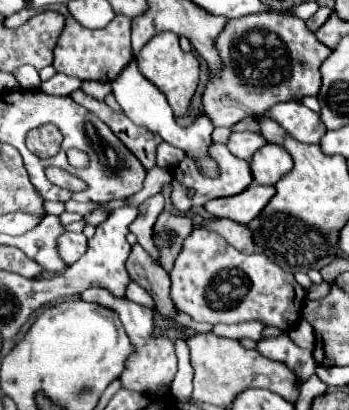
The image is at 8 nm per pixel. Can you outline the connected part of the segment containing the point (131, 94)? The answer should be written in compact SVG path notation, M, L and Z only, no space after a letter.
M132 61L122 73L120 77L116 77L116 81L112 81L112 93L116 97L116 101L120 103L122 111L136 123L136 125L142 125L142 127L148 127L152 129L156 135L160 135L166 143L174 145L174 147L180 147L188 153L188 157L192 157L204 173L208 175L216 175L216 163L208 157L208 147L210 147L210 135L212 135L212 121L206 117L206 115L200 115L190 127L180 127L176 121L174 121L174 115L172 115L172 109L164 97L164 93L160 89L156 89L150 81L146 81L136 63Z

